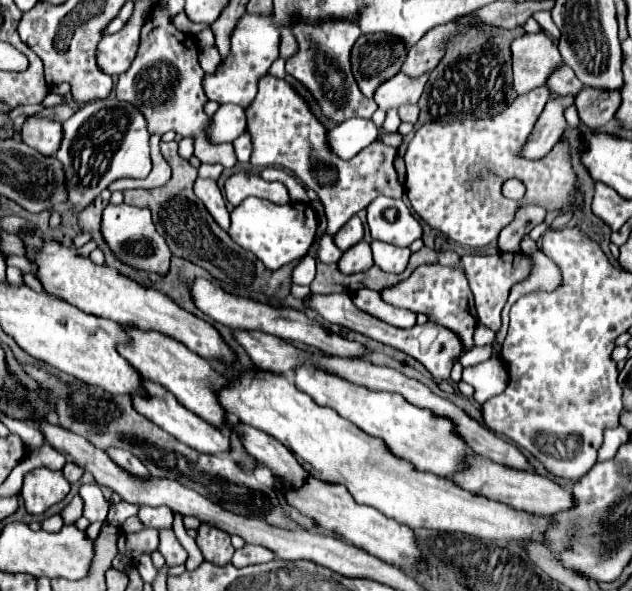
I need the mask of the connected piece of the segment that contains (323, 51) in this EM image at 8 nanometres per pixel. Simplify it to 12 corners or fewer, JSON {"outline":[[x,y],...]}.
{"outline":[[349,19],[293,23],[285,69],[337,123],[369,119],[349,61],[361,35]]}

